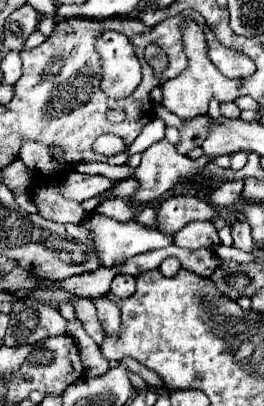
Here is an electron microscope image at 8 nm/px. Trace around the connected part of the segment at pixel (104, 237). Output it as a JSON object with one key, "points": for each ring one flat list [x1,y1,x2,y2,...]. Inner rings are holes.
{"points":[[92,213,90,219,84,219,82,225,88,227,88,229,94,233,96,251,98,251,100,263,102,263,104,267,122,265,126,259,130,259,130,257,134,257,134,255,140,255,140,253,146,253,146,251,152,251,152,249,160,249,160,247,172,245,172,237,160,233,158,229,142,227,142,225,136,223,134,219,132,219,132,221,126,221,126,223,120,223,120,221,108,219,108,217,104,217,104,215]]}

